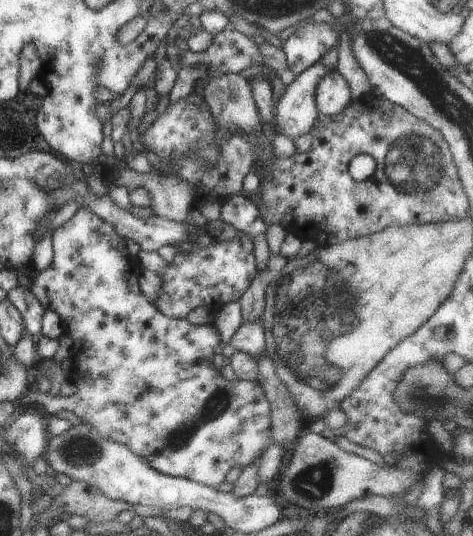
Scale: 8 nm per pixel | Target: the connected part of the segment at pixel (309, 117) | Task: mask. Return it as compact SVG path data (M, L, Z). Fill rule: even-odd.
M321 60L310 68L298 73L294 82L286 87L276 107L276 130L289 138L298 139L308 133L314 126L319 115L316 105L316 88L326 74L337 70L327 68Z

